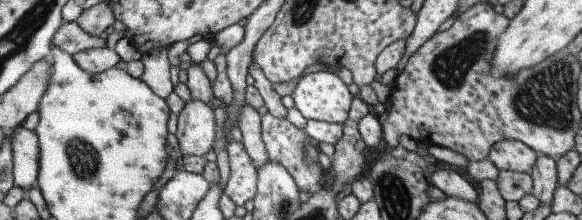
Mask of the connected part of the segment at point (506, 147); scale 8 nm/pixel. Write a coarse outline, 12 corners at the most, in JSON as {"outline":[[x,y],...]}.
{"outline":[[522,141],[494,143],[488,159],[499,170],[530,174],[538,154]]}

